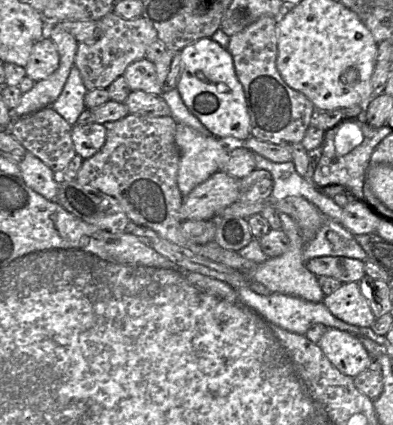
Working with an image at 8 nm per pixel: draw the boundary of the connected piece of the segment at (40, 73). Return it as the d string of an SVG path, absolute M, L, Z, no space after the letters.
M48 37L38 41L30 54L29 61L25 67L26 76L34 82L47 79L60 64L60 56L56 44Z

